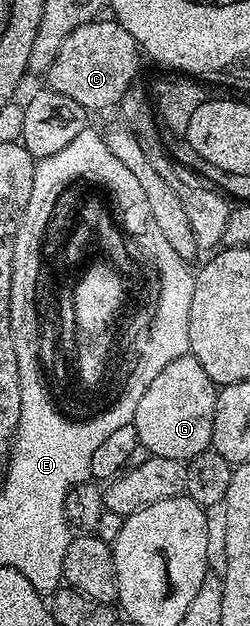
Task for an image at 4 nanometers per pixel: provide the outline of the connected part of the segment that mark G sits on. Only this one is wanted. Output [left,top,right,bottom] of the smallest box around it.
[132,356,218,460]

